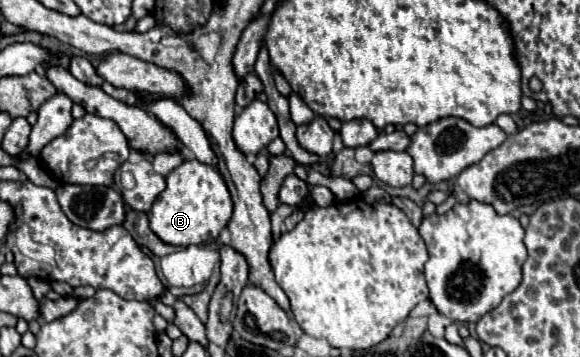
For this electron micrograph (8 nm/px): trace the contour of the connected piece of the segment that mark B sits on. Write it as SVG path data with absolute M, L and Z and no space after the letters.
M183 160L183 164L167 176L167 188L155 198L149 212L149 222L151 230L167 244L201 246L219 238L231 214L233 200L219 170L209 164L199 164L199 160Z

